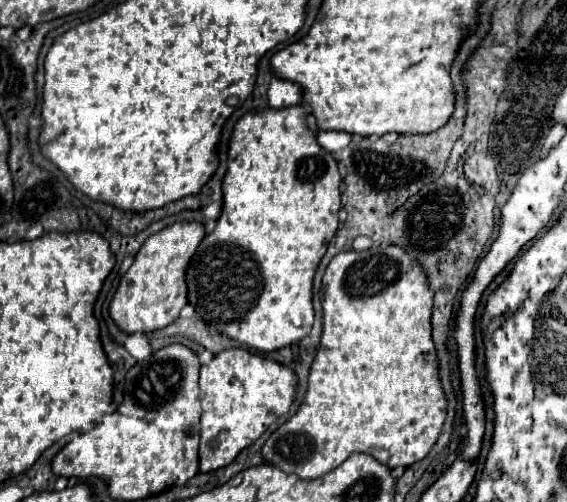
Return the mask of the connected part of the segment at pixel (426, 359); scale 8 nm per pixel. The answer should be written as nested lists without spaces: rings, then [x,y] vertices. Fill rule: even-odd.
[[[384,244],[384,246],[376,246],[370,250],[346,250],[340,252],[332,258],[332,262],[328,264],[326,272],[324,272],[324,328],[322,328],[322,340],[320,340],[320,348],[318,354],[314,358],[314,364],[310,368],[310,382],[308,382],[308,392],[306,398],[300,406],[300,410],[286,422],[282,424],[276,432],[272,432],[272,436],[268,438],[268,442],[262,448],[262,456],[268,464],[282,468],[288,474],[296,474],[300,478],[318,478],[334,468],[338,468],[352,452],[364,452],[374,456],[380,464],[386,464],[390,468],[396,466],[412,466],[414,462],[420,462],[428,456],[430,448],[436,444],[442,426],[446,422],[446,394],[444,394],[444,386],[440,382],[440,374],[438,374],[438,354],[436,354],[436,346],[432,340],[432,304],[434,304],[434,290],[428,284],[428,276],[424,272],[424,266],[412,258],[404,248],[400,246],[392,246],[392,244]]]

